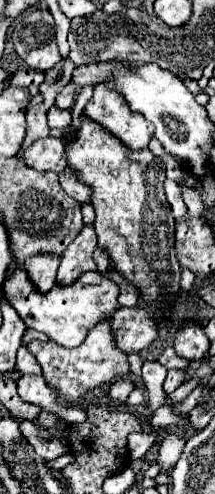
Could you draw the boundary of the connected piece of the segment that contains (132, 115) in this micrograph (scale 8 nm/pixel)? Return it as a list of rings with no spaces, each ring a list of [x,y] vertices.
[[[105,82],[97,84],[83,112],[91,120],[97,120],[101,126],[109,128],[111,134],[133,150],[145,148],[153,134],[153,124],[149,124],[149,120],[145,120],[139,112],[133,112],[119,92],[105,88]]]

